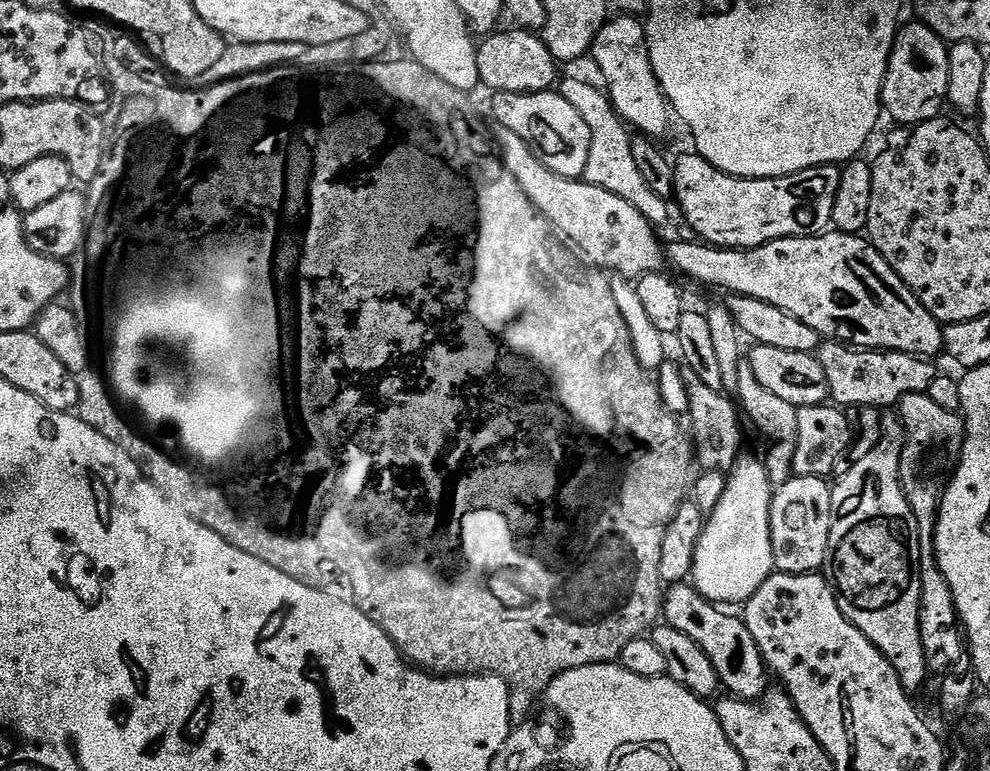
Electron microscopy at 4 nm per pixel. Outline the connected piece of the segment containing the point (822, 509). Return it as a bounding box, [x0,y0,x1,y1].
[770,476,832,576]

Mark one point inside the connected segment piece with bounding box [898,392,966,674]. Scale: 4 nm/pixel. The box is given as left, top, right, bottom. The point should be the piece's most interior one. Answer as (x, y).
(933, 438)

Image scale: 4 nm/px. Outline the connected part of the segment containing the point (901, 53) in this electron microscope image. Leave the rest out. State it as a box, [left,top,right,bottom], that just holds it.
[880,22,950,126]

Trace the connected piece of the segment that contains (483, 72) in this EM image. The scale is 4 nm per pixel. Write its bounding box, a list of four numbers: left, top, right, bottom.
[476,31,558,94]

